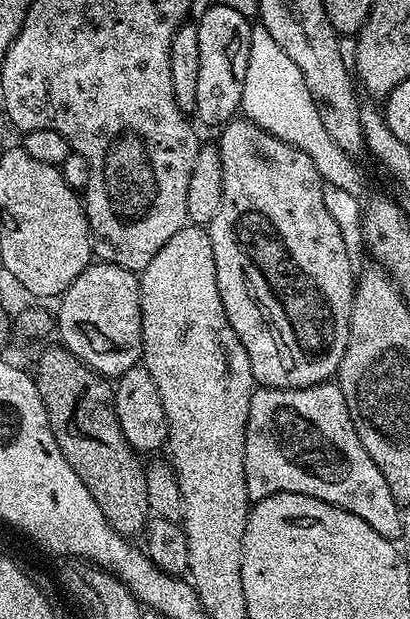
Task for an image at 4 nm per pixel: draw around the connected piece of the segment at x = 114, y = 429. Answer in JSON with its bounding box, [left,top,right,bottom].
[33,344,152,536]

